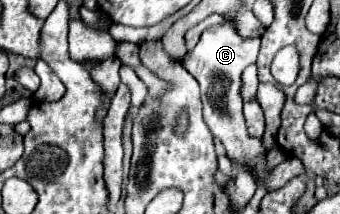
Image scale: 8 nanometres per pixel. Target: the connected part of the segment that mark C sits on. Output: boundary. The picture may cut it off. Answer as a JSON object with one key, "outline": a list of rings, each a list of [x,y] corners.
{"outline":[[[226,21],[224,25],[214,25],[208,33],[202,33],[198,45],[186,53],[182,59],[184,69],[200,83],[202,89],[202,105],[204,105],[204,121],[218,137],[224,147],[226,155],[232,163],[248,167],[260,185],[266,187],[266,191],[276,191],[282,189],[290,179],[298,177],[304,173],[304,165],[298,157],[288,157],[276,167],[268,169],[268,159],[266,153],[260,153],[260,139],[250,137],[244,125],[244,115],[242,115],[242,97],[240,97],[240,75],[242,71],[256,63],[260,51],[260,39],[244,39],[236,33],[234,25]]]}

